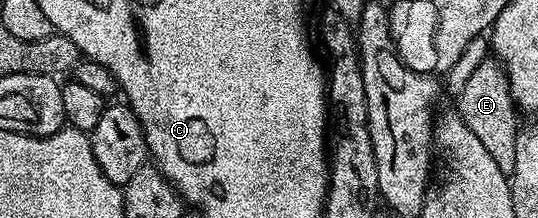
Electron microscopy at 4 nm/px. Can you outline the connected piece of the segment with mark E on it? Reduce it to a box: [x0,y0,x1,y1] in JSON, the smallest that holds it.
[455,59,522,175]

